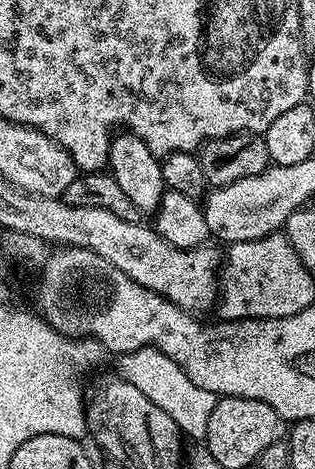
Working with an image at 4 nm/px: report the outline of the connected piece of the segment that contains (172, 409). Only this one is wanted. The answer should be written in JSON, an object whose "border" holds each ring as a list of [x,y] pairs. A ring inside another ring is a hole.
{"border":[[[131,351],[130,354],[121,356],[120,363],[121,378],[136,385],[136,389],[140,389],[140,393],[144,393],[144,397],[148,397],[152,405],[164,409],[164,413],[168,413],[168,417],[176,421],[183,436],[191,435],[192,438],[198,439],[194,441],[205,440],[208,417],[212,415],[216,402],[214,394],[208,389],[200,389],[200,385],[192,382],[184,373],[184,369],[180,369],[180,365],[176,365],[176,361],[172,361],[164,353],[140,355],[137,351]]]}

